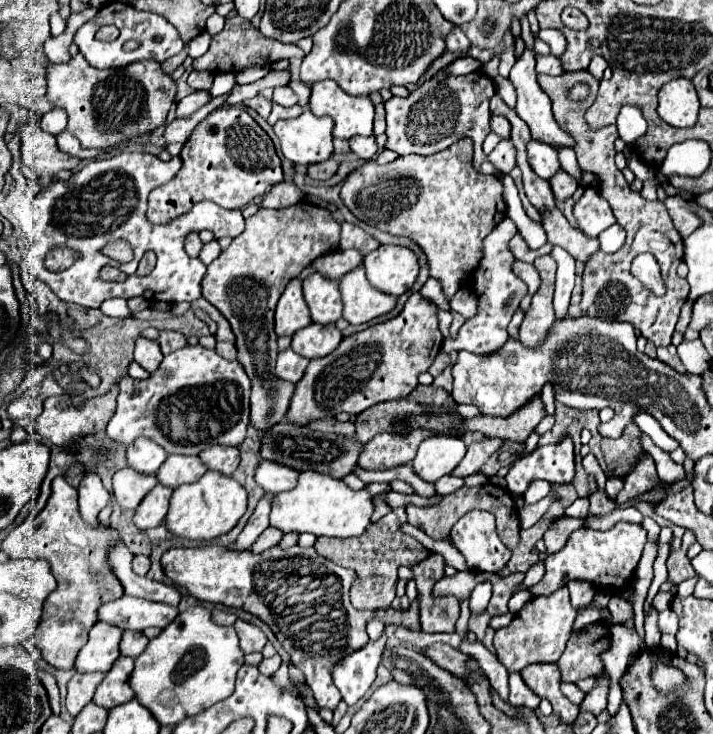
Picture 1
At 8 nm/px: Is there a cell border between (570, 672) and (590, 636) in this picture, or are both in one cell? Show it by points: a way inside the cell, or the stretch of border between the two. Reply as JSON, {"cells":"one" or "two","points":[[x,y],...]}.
{"cells":"one","points":[[578,654]]}

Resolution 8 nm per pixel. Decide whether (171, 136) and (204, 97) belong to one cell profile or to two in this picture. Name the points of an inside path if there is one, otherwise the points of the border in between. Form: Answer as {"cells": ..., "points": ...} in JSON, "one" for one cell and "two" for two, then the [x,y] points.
{"cells":"two","points":[[177,117],[185,118],[194,115],[194,112],[199,111],[199,109],[202,108],[202,106],[211,103],[211,99]]}

